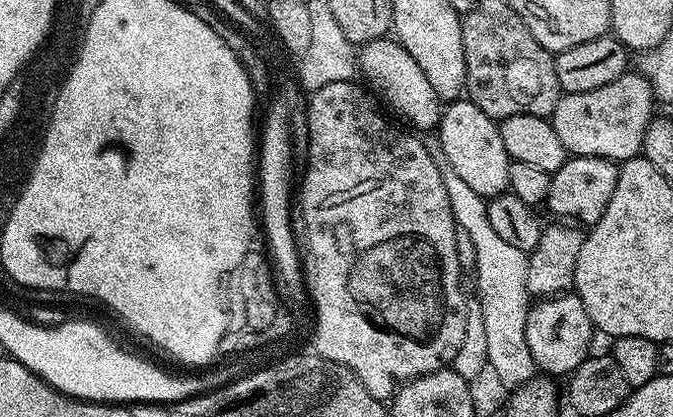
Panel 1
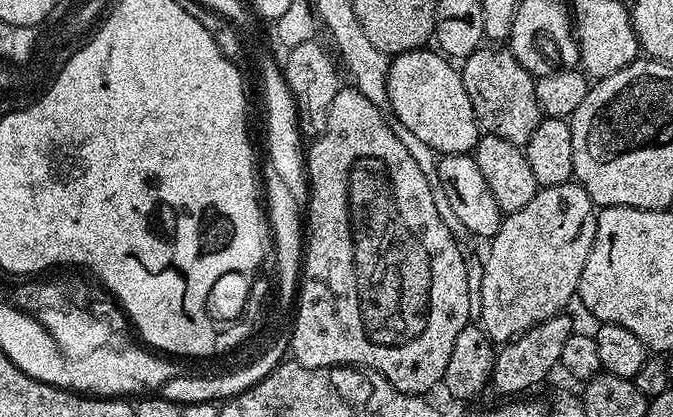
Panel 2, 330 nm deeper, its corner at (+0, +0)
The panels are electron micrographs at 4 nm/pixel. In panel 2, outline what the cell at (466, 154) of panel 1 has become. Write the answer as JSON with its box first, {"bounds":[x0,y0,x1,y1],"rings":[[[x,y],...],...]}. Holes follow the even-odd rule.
{"bounds":[388,50,482,154],"rings":[[[417,50],[415,52],[401,52],[398,56],[391,57],[388,65],[388,98],[390,112],[400,119],[399,127],[409,132],[416,140],[437,148],[440,154],[468,154],[482,135],[480,123],[472,109],[470,98],[466,94],[466,86],[462,82],[460,72],[451,59],[445,58],[439,51]]]}

